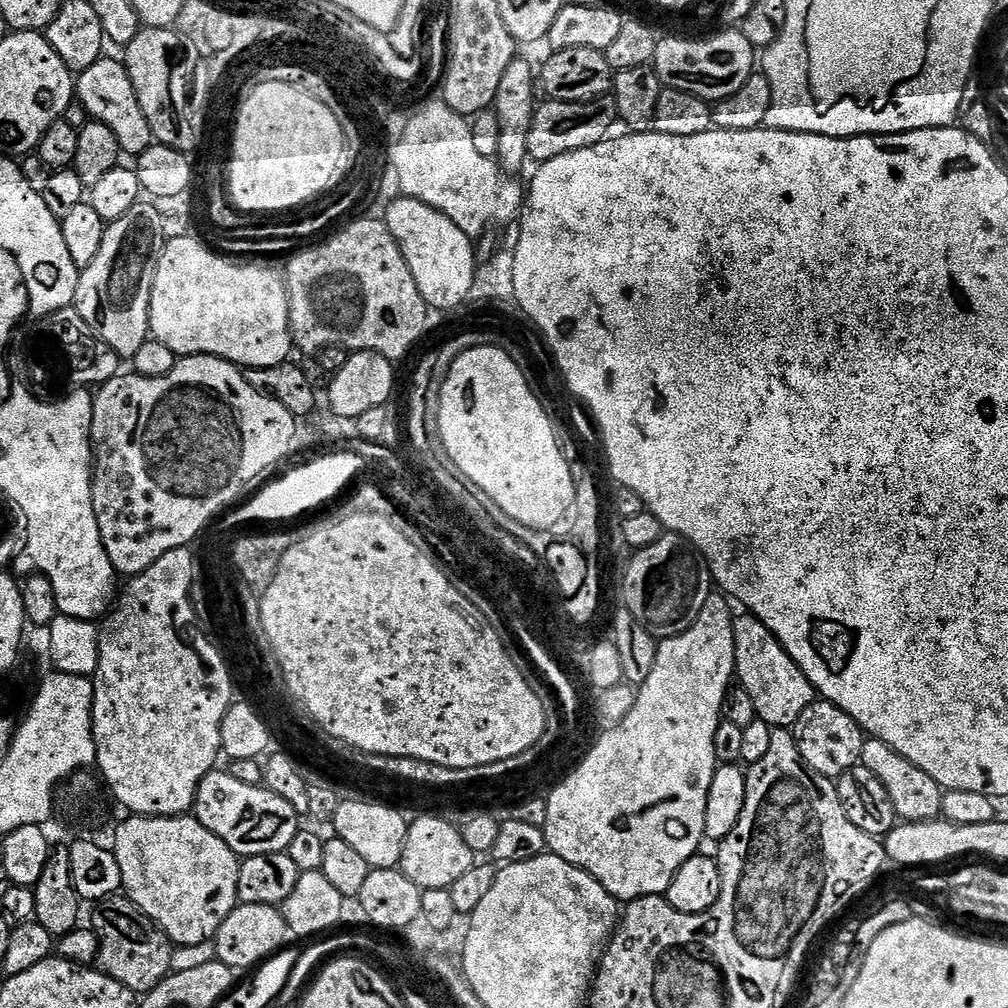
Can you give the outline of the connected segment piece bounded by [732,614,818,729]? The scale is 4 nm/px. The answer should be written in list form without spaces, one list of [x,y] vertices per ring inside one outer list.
[[[740,614],[733,619],[735,679],[739,687],[750,694],[758,719],[773,728],[791,729],[802,718],[802,710],[817,699],[818,693],[802,670],[790,658],[790,654],[778,642],[778,638],[759,618],[751,614]]]

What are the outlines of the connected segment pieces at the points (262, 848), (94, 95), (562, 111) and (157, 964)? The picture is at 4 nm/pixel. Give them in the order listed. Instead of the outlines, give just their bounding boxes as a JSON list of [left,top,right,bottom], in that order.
[[194,770,302,858],[74,58,154,158],[528,95,617,162],[90,894,174,994]]

